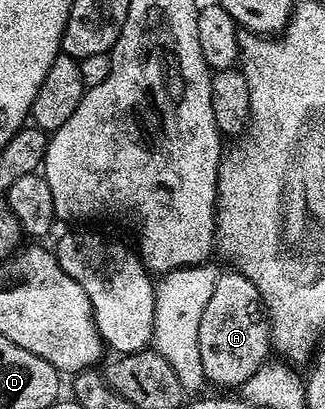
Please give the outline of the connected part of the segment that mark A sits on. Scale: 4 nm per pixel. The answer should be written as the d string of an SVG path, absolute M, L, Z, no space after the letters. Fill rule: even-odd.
M236 270L222 271L215 282L215 291L203 310L203 318L199 322L199 358L203 358L203 374L210 385L218 384L221 388L240 389L248 385L249 380L259 370L259 366L267 363L271 356L271 337L269 334L269 318L261 301L259 288Z

